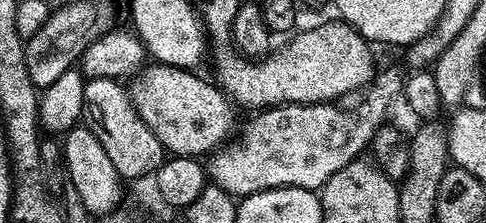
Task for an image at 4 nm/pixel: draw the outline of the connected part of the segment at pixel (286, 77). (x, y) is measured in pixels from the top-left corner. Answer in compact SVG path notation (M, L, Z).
M342 19L302 31L295 37L284 51L272 53L260 61L240 57L231 49L221 52L219 75L223 78L222 90L236 104L329 103L358 92L377 74L375 59L371 56L372 44Z

